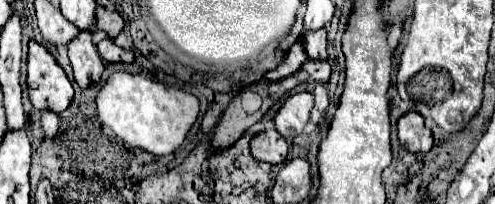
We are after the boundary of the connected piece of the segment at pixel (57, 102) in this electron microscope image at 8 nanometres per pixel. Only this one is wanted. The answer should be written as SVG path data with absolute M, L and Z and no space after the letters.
M30 41L28 51L28 95L36 111L52 109L54 113L64 111L74 95L74 89L54 59L54 55L38 41Z

